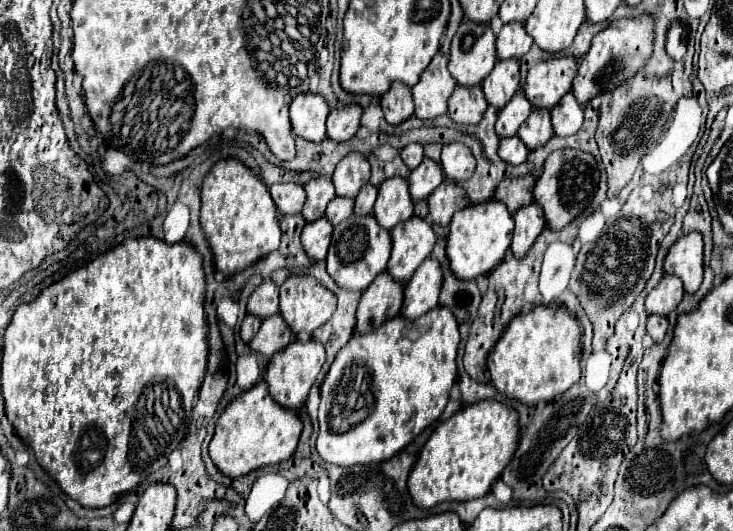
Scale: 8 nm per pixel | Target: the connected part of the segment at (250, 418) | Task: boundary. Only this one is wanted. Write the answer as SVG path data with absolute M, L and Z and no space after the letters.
M264 380L256 382L250 390L236 396L216 422L216 432L210 440L210 458L216 468L226 476L244 476L256 468L272 466L288 460L302 434L302 422L296 412L282 408L268 394Z

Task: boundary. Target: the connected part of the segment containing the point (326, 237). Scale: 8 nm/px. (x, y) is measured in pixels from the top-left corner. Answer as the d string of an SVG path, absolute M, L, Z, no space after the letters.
M326 218L308 222L302 230L302 246L310 260L324 260L332 236L332 224Z

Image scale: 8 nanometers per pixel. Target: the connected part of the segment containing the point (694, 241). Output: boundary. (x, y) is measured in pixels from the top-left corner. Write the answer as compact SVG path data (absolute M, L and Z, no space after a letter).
M690 232L680 236L664 260L664 272L680 276L686 292L696 292L702 284L704 272L702 234Z

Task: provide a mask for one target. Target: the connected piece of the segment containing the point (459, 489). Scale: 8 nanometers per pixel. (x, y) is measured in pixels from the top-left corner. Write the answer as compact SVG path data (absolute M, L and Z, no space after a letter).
M480 400L476 404L464 406L460 412L456 412L452 418L444 420L428 438L424 444L412 472L408 478L408 490L412 500L418 508L432 508L440 502L452 502L452 500L472 500L480 498L490 492L490 486L494 480L500 478L502 470L508 466L516 446L518 446L518 414L514 408L496 402L496 400Z

